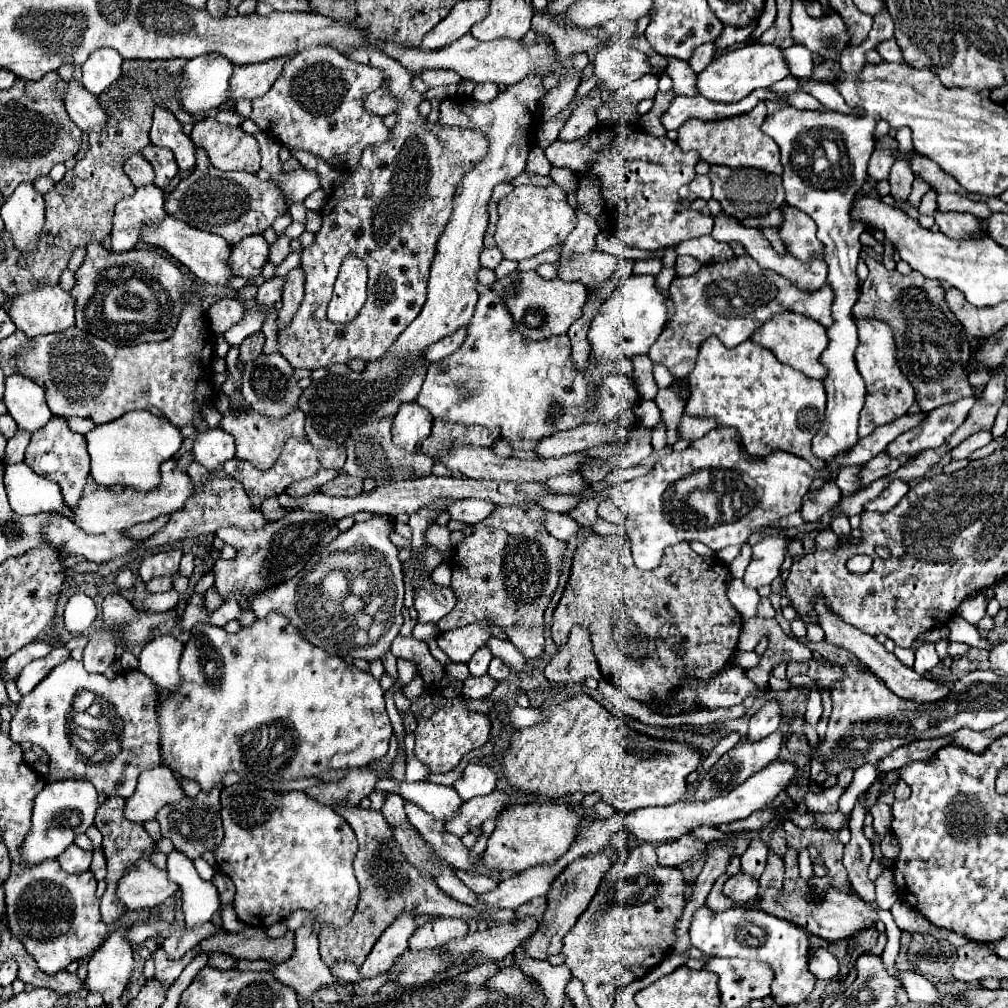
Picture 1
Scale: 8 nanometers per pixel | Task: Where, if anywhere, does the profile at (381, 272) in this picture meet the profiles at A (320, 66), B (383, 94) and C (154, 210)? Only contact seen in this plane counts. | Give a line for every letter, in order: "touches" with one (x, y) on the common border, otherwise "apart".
A: touches (368, 64)
B: touches (393, 95)
C: apart

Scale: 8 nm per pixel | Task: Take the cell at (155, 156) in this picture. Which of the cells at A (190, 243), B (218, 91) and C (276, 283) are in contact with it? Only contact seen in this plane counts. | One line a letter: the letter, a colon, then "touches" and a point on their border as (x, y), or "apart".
A: apart
B: apart
C: apart

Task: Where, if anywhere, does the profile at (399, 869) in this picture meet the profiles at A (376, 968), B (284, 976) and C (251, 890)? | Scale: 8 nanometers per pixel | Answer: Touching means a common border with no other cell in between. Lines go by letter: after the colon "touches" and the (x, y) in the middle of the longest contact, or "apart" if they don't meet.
A: touches (383, 932)
B: touches (319, 953)
C: touches (352, 868)

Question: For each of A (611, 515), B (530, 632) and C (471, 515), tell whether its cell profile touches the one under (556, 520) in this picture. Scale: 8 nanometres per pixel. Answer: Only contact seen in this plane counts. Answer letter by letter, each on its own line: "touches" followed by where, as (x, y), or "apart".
A: apart
B: touches (549, 532)
C: apart

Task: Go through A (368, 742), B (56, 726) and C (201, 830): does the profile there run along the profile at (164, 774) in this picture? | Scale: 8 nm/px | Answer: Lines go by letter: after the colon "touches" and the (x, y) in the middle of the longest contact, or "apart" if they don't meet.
A: touches (171, 770)
B: touches (138, 777)
C: touches (169, 805)

